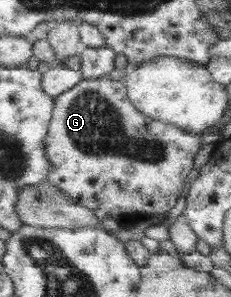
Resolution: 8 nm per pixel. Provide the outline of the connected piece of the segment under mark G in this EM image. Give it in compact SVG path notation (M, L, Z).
M83 78L77 86L61 95L56 98L46 139L47 156L51 161L48 180L51 183L61 187L73 203L95 211L101 222L104 218L112 218L124 228L157 214L168 214L171 208L175 208L185 180L193 172L195 156L203 146L202 134L187 132L176 124L145 115L130 100L123 78Z

